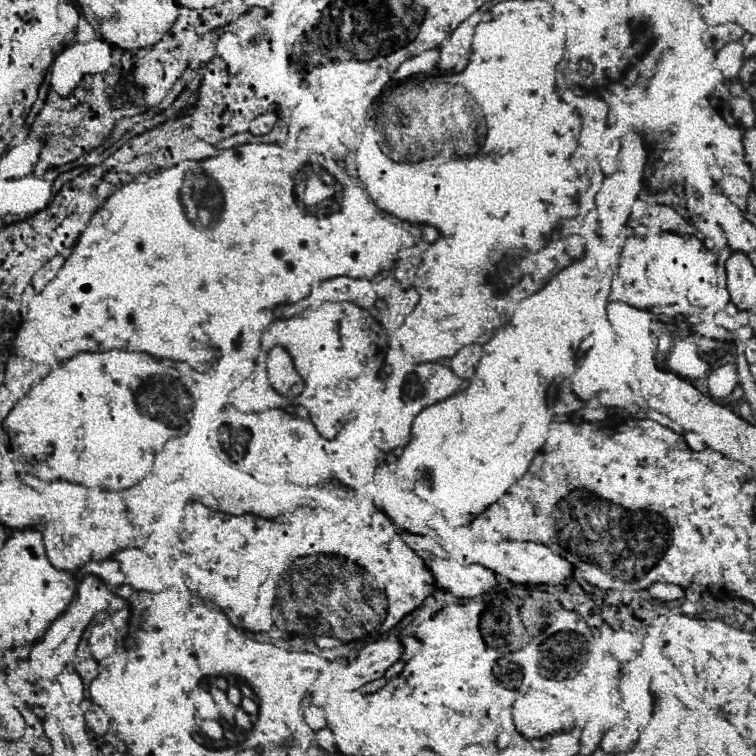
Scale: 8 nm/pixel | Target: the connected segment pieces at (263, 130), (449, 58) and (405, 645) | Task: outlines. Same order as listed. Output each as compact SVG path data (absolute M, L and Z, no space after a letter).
M268 110L268 112L264 112L262 116L258 116L256 120L250 122L250 134L252 134L252 136L264 136L264 134L268 134L276 124L278 124L276 112Z
M482 6L480 10L476 10L470 18L466 18L452 34L450 38L440 46L440 62L438 62L438 68L442 70L452 70L458 60L468 54L470 46L472 46L472 36L474 36L474 30L480 22L480 16L486 12L486 6Z
M404 636L404 638L402 638L402 656L400 656L400 660L402 660L402 662L408 662L418 650L420 650L418 640L412 638L412 636Z

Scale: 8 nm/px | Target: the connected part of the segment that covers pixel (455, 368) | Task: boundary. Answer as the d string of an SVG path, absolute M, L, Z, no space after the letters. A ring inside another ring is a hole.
M472 346L472 348L464 348L460 350L454 358L452 358L452 372L462 378L462 380L468 380L474 376L476 372L476 366L478 366L478 360L480 360L482 352L480 352L480 346Z

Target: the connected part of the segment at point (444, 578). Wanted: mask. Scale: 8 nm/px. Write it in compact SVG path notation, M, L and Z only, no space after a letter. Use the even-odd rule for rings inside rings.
M434 558L426 562L430 574L434 576L434 588L438 592L448 592L458 598L474 598L480 596L484 590L496 584L494 572L482 568L480 564L462 566L452 560Z

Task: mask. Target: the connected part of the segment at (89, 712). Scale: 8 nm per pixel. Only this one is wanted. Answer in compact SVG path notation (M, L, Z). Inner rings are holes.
M84 700L82 702L82 708L86 712L86 720L90 724L90 728L98 734L98 736L104 736L110 732L110 716L98 706L94 704L92 700Z

